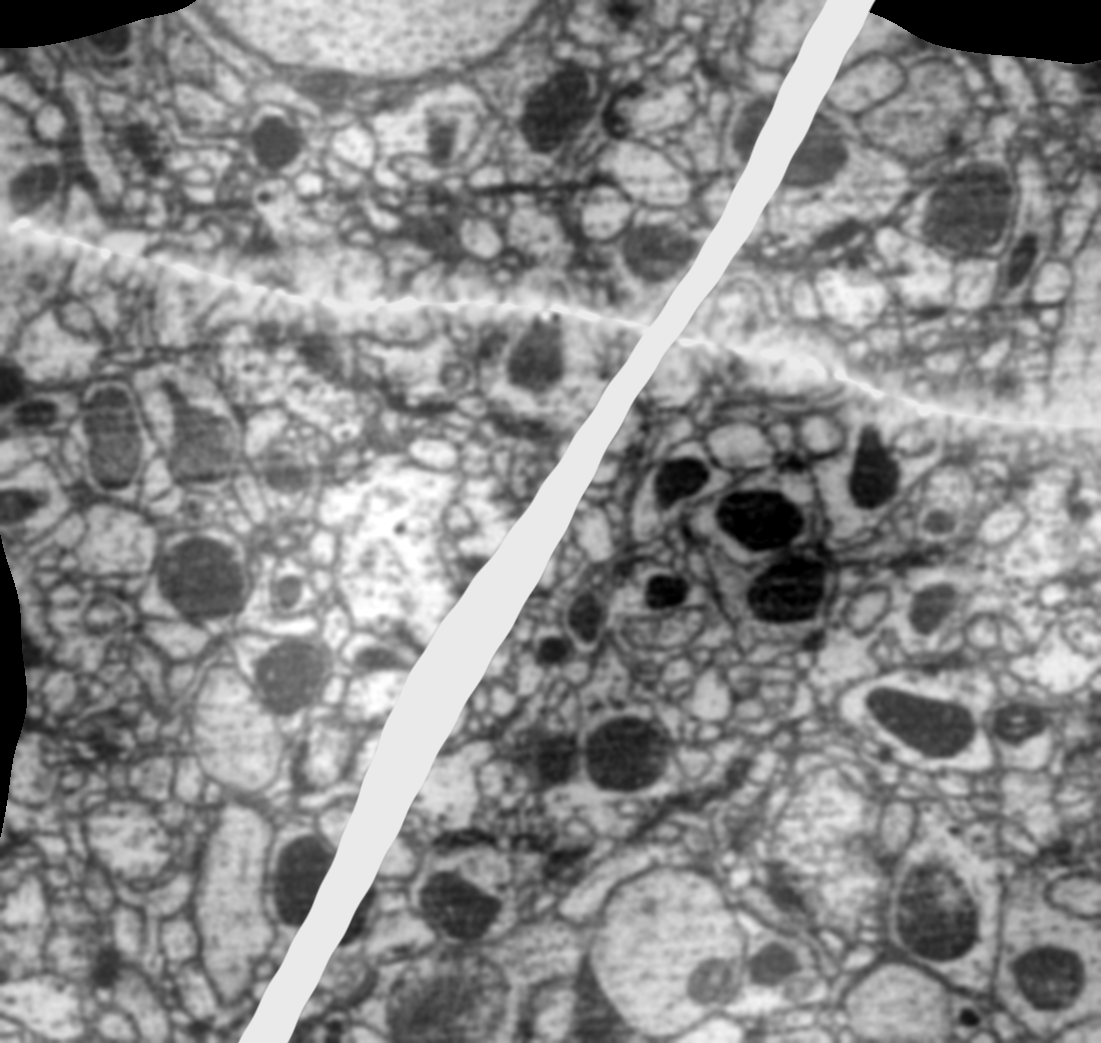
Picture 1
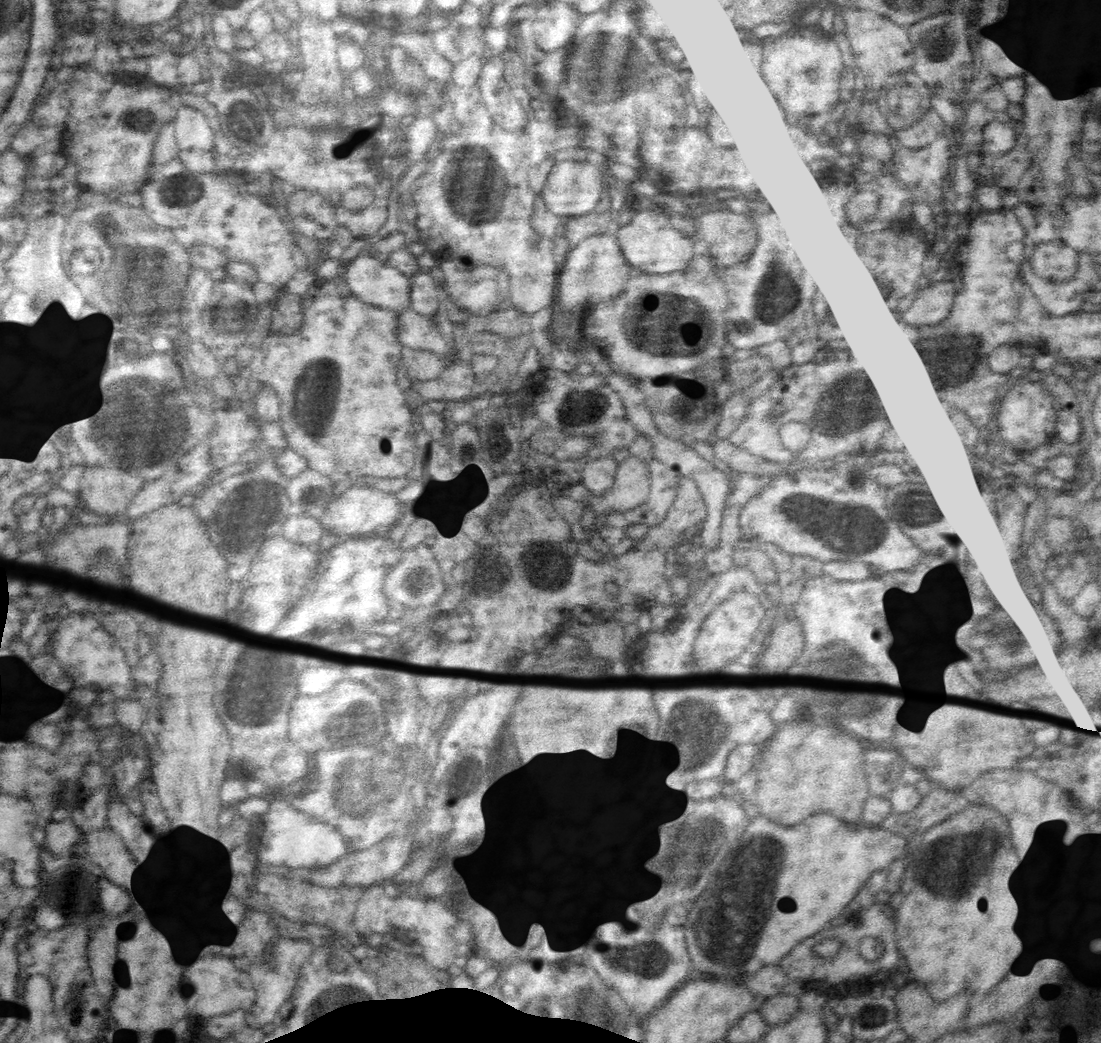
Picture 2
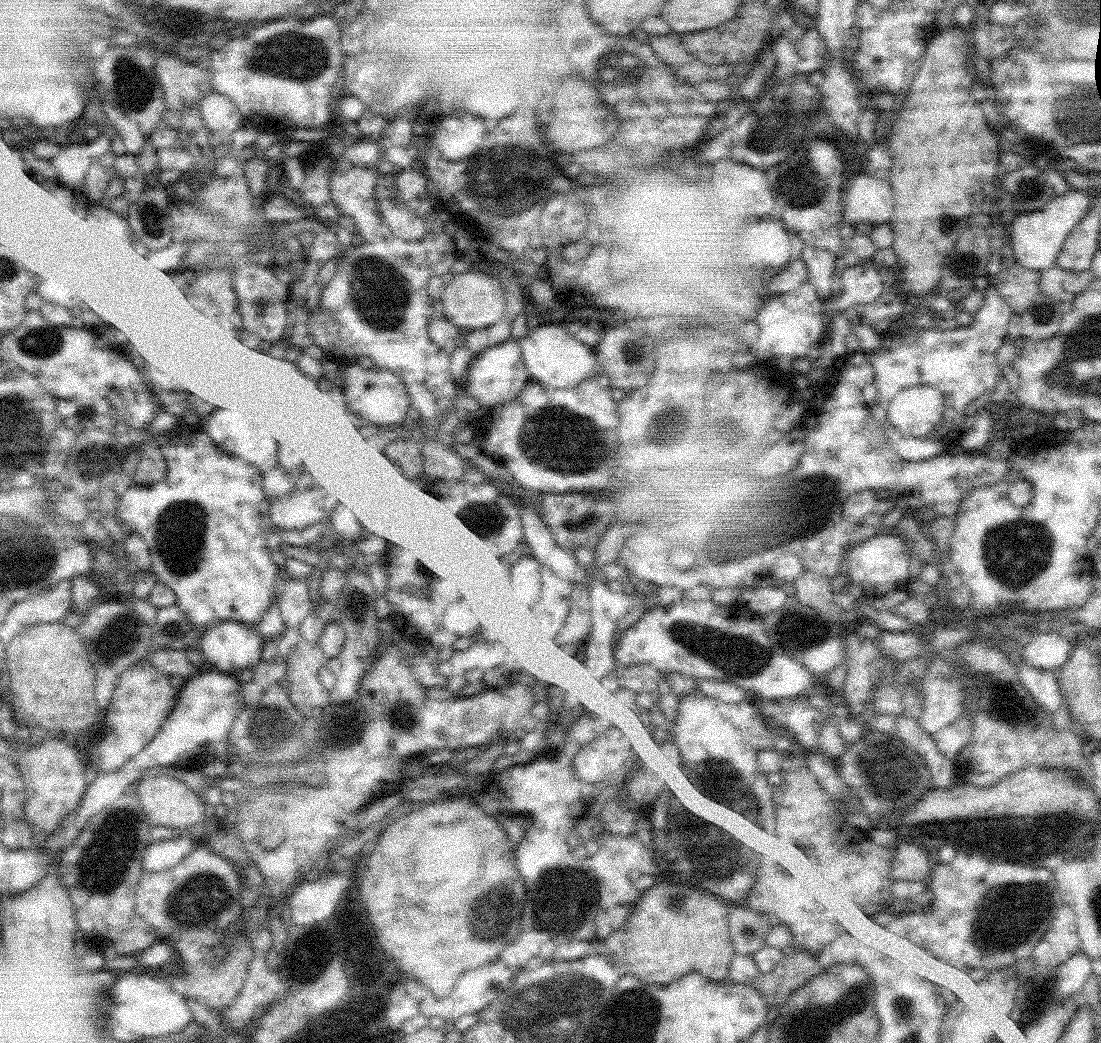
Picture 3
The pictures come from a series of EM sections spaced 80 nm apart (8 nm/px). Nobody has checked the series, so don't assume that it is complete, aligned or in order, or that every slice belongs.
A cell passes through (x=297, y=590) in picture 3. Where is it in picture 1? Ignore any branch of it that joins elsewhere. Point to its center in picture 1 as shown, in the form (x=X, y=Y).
(x=529, y=675)

